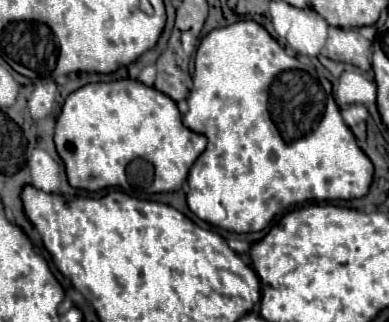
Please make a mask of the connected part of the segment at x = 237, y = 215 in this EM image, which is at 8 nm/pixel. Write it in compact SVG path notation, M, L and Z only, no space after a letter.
M242 20L242 22L234 22L230 26L224 28L216 28L212 32L208 32L198 50L196 50L196 58L194 58L194 86L190 90L188 96L188 112L184 114L184 124L198 132L204 134L208 140L206 150L198 156L198 160L194 162L190 174L188 174L188 206L190 210L204 222L210 222L218 228L230 230L230 232L258 232L262 228L266 228L274 216L280 216L284 212L288 212L294 204L302 204L302 202L328 202L328 200L352 200L352 198L360 198L368 192L370 182L372 182L372 162L370 158L360 150L360 146L356 144L354 134L350 132L350 128L344 124L340 110L334 102L332 96L332 84L324 78L320 78L316 74L316 70L308 64L298 62L296 58L288 56L284 52L284 48L266 32L264 26L252 22L252 20Z

